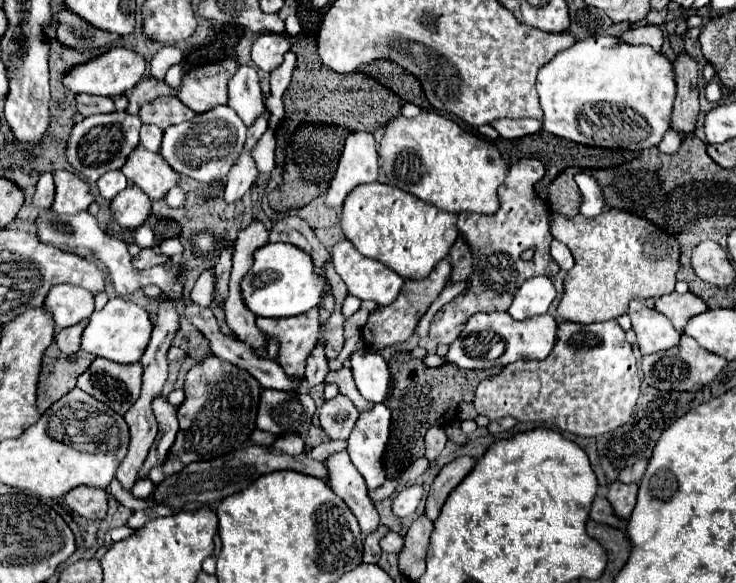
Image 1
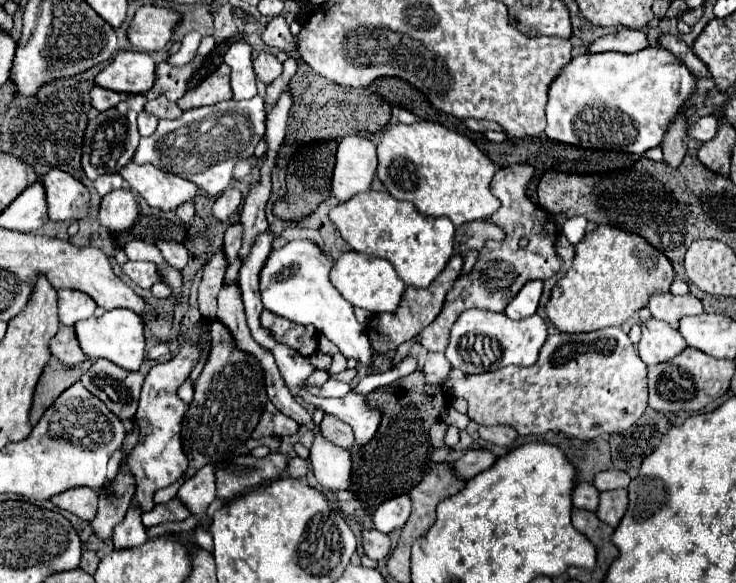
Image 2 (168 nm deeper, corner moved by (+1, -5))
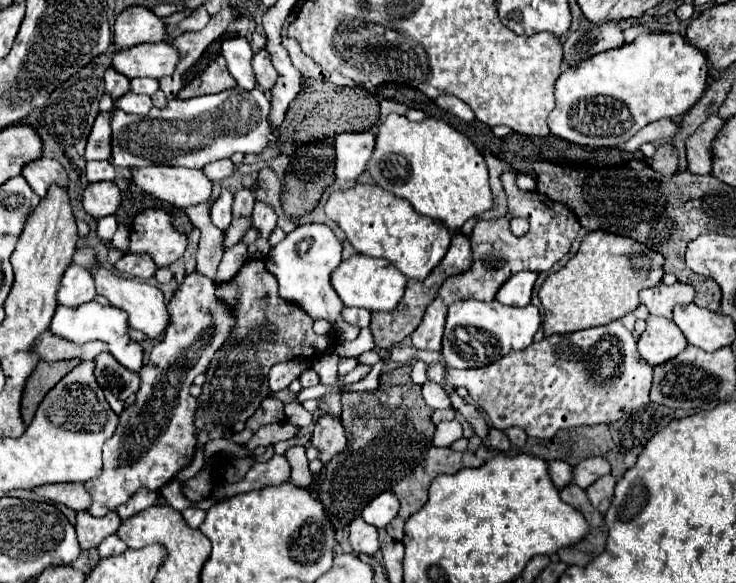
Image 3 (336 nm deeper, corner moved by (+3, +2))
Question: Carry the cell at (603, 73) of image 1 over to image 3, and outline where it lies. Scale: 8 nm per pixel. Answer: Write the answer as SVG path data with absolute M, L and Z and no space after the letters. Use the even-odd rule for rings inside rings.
M643 34L631 44L595 54L555 82L555 108L547 124L551 134L579 146L617 146L621 148L635 132L661 118L677 118L697 104L707 82L707 58L679 34Z

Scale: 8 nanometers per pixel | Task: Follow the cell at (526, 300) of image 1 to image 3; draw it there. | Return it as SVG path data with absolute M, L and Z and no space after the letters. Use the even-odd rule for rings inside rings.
M519 272L517 276L511 276L507 284L501 286L495 298L507 306L527 306L531 302L531 290L537 280L535 272Z

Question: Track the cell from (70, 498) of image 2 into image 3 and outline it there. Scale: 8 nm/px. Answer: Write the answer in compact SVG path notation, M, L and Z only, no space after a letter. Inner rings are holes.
M47 484L35 488L35 494L51 502L65 504L75 512L87 510L91 506L91 494L85 490L83 484Z

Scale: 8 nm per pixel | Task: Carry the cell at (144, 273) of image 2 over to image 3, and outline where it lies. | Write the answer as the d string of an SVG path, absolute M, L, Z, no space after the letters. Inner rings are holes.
M125 254L117 264L115 264L117 270L121 272L127 272L135 278L141 278L141 280L149 280L155 272L157 272L157 266L155 262L151 260L151 256L147 254Z

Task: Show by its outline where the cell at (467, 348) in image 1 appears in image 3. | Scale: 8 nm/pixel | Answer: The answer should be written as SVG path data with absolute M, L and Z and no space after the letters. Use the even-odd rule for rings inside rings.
M459 300L449 306L445 336L443 336L443 356L453 368L481 368L493 364L495 360L507 356L513 350L523 350L533 342L541 326L539 310L529 304L525 308L505 306L497 300Z

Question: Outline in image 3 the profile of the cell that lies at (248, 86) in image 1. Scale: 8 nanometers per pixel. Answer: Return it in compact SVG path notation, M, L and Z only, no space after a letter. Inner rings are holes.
M241 36L227 38L221 44L221 54L227 60L229 74L235 78L235 82L245 90L253 90L255 88L255 76L251 68L253 50L251 50L249 40Z

